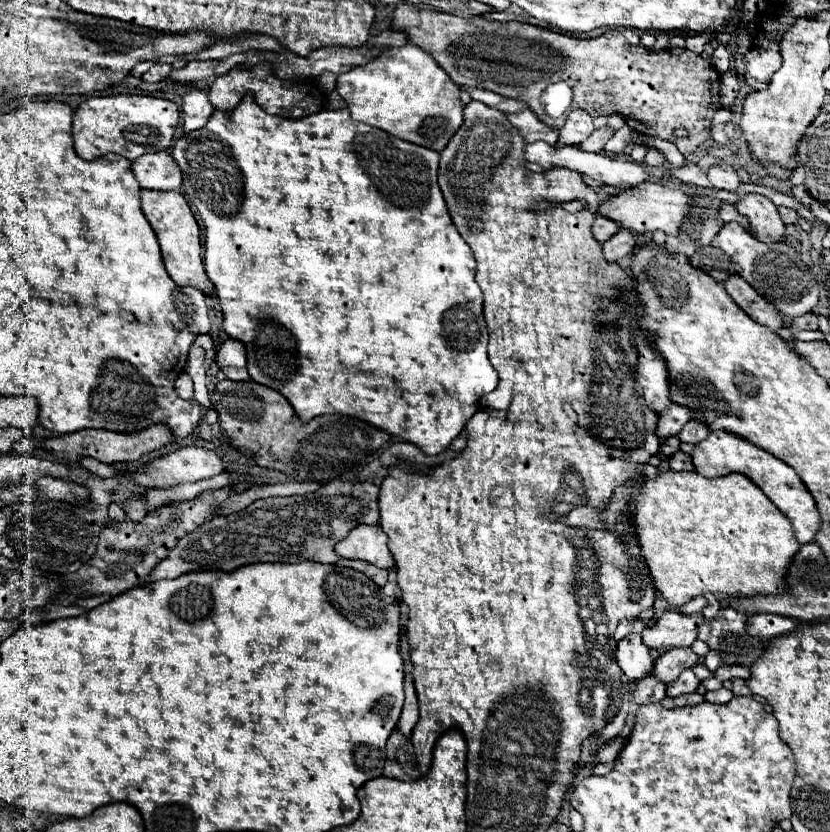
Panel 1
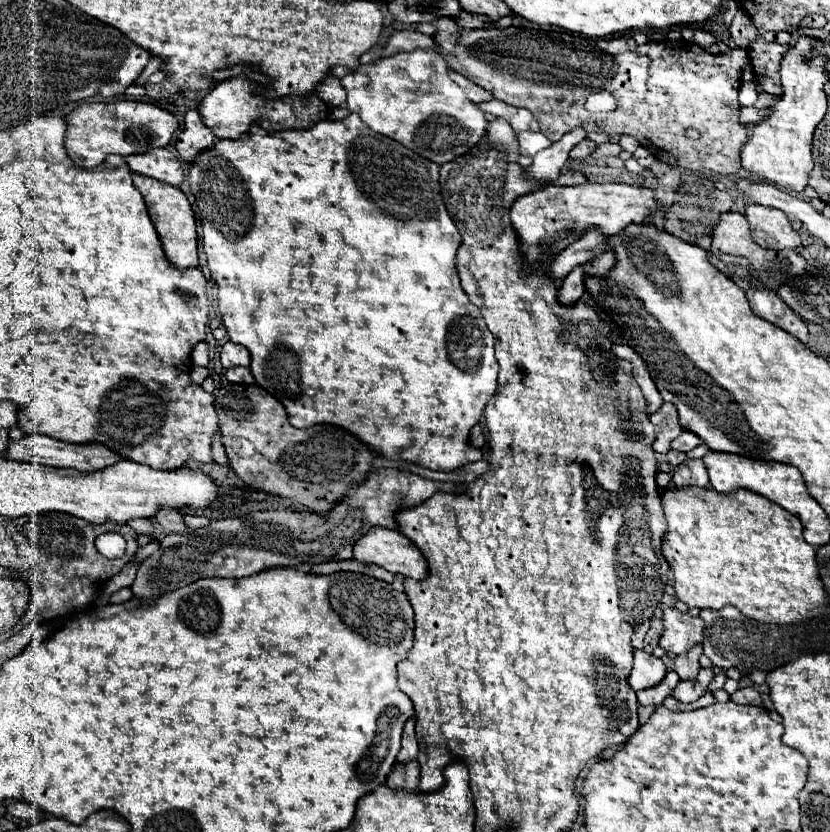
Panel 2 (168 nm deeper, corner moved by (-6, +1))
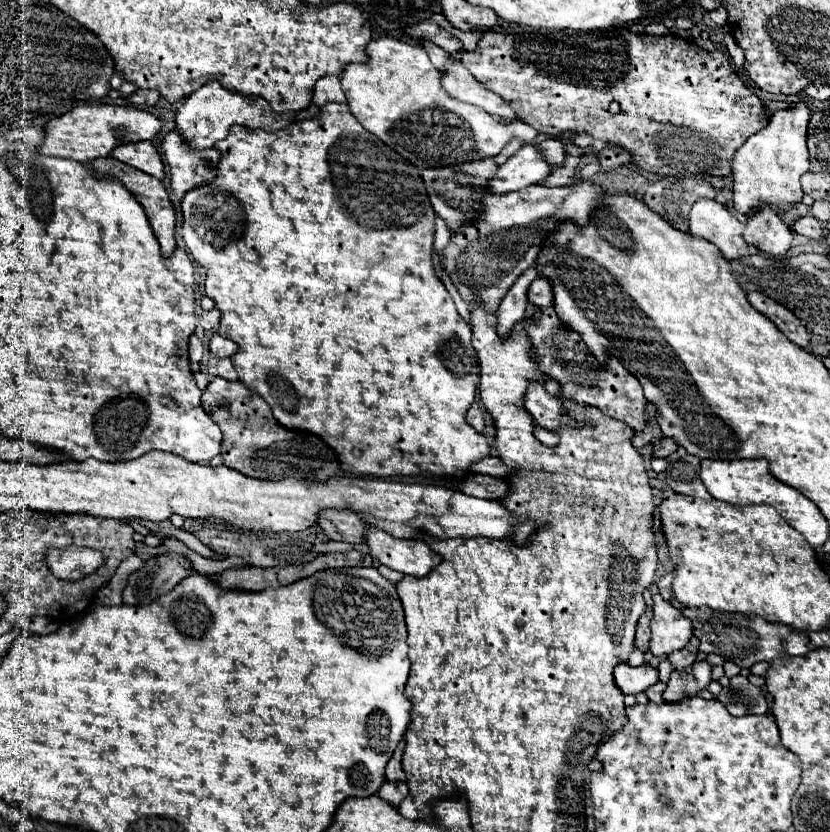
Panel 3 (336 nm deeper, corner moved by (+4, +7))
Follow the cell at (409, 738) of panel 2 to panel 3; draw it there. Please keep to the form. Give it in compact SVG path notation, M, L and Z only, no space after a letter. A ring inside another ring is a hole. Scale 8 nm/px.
M401 740L399 746L395 748L395 754L391 756L391 760L387 764L387 780L405 780L405 774L403 774L403 768L401 768L403 748L405 748L405 742Z

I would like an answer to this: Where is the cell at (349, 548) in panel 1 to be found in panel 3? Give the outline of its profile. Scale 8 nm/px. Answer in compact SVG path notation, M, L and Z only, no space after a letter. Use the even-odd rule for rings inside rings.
M373 526L365 534L365 544L379 564L385 564L401 574L425 576L441 562L441 556L435 554L423 540L395 538Z

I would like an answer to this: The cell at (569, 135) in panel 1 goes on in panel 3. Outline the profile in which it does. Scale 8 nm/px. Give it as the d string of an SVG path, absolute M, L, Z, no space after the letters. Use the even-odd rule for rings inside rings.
M525 144L505 164L499 166L487 188L495 194L523 190L525 186L541 184L551 174L551 164L543 162L543 154L535 144Z

